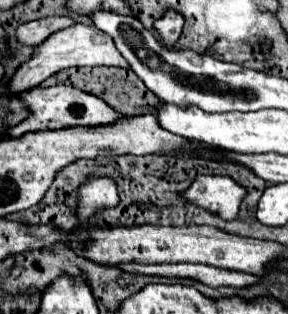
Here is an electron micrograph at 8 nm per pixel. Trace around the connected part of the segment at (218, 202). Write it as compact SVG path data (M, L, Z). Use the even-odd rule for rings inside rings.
M200 176L192 182L184 198L224 220L234 220L244 194L246 190L228 176Z

